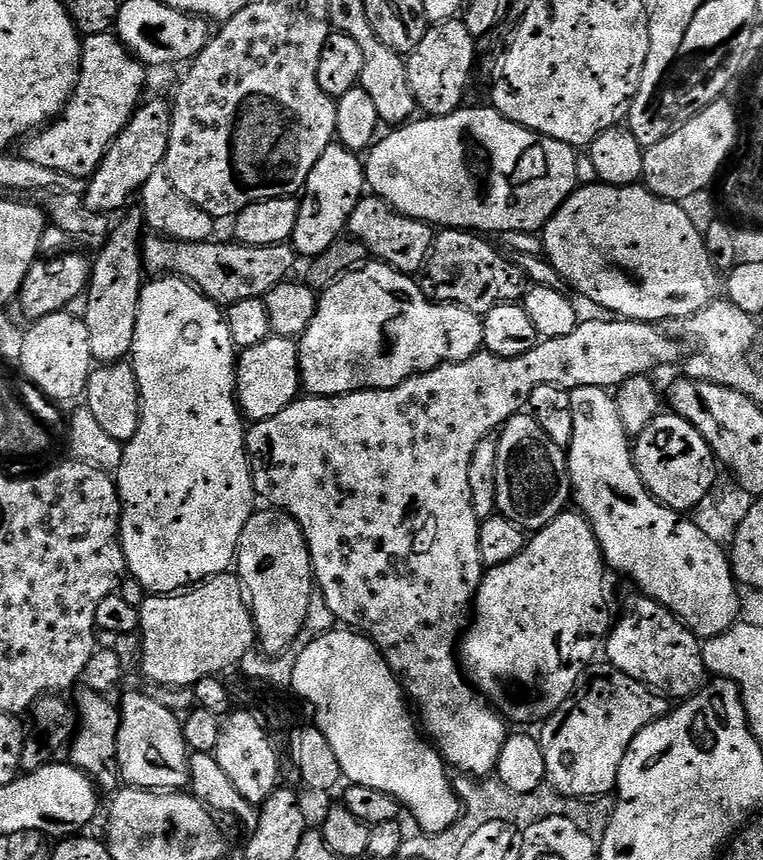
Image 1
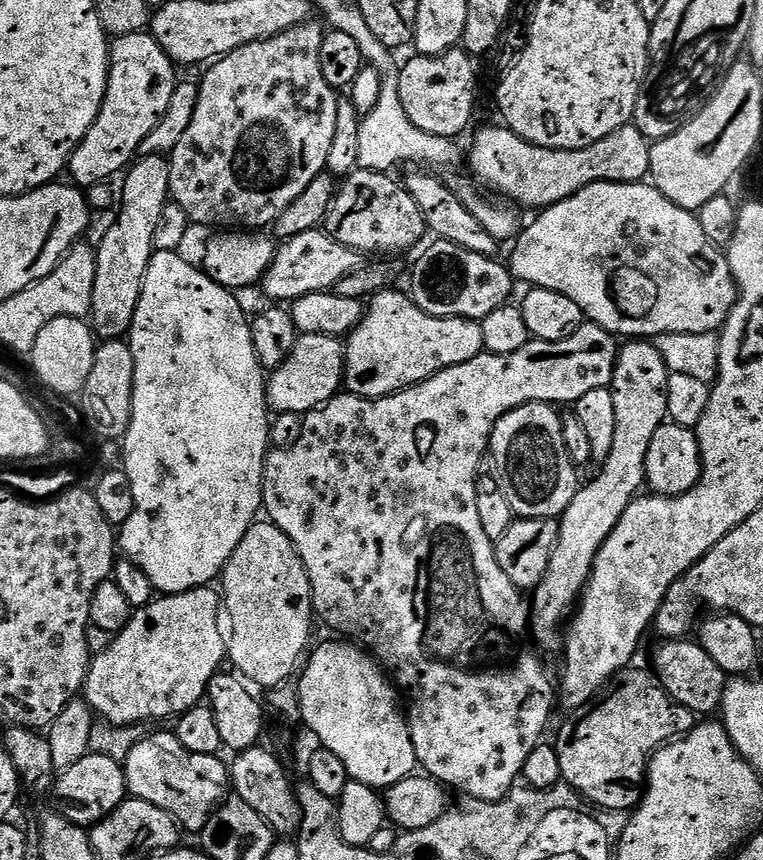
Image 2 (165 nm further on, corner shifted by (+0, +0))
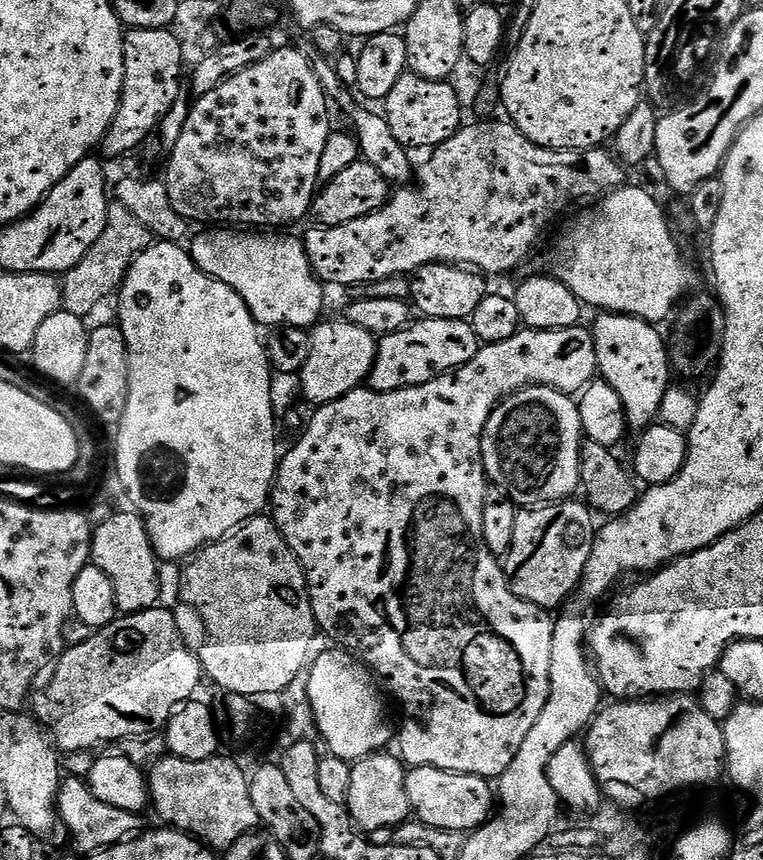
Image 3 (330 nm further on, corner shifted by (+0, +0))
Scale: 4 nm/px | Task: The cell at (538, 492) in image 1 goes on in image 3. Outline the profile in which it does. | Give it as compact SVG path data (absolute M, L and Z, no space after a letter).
M529 386L500 401L484 427L485 473L518 506L543 506L567 500L580 488L580 405L557 388Z

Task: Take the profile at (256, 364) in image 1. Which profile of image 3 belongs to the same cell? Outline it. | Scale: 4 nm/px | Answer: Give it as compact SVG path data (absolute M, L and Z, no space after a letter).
M324 318L311 329L308 341L310 358L306 358L306 366L302 366L298 377L299 391L312 406L334 402L367 381L376 361L378 340L375 335L352 324L347 318L341 320Z

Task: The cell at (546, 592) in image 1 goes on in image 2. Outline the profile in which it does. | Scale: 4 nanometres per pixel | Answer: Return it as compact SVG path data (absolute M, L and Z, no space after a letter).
M644 338L625 344L628 345L617 351L610 385L614 400L614 443L610 445L610 454L606 454L599 465L600 473L589 484L581 483L577 487L570 506L566 506L563 516L559 517L560 533L556 535L548 569L531 593L532 600L530 596L530 632L544 648L552 648L555 644L557 647L561 643L562 625L583 593L602 542L610 538L614 526L618 526L618 518L622 518L624 511L637 499L639 488L645 487L646 450L650 450L654 430L669 419L669 370L657 345Z

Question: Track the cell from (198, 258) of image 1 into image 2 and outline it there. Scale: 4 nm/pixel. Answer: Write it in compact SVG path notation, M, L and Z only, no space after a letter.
M313 230L285 240L277 247L276 256L264 272L262 289L272 299L269 301L293 302L304 295L335 289L336 284L361 263L361 253L342 246L342 242L330 238L323 230Z

